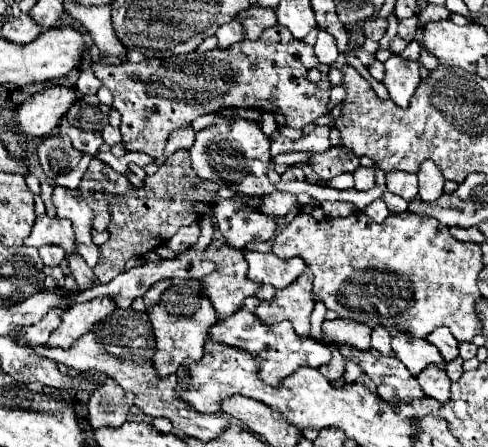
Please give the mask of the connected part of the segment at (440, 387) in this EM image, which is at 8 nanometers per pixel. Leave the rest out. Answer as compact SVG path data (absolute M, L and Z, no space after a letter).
M426 367L418 377L418 383L422 387L422 391L428 395L428 397L434 397L438 399L440 403L448 403L450 401L450 377L446 375L444 369L440 367Z

